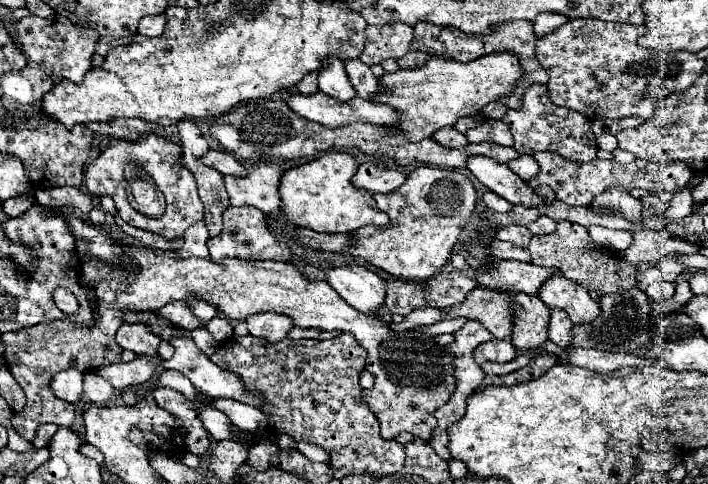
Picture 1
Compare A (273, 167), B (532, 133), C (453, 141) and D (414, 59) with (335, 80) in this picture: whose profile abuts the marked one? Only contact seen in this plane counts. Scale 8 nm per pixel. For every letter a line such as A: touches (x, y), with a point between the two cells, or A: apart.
A: apart
B: apart
C: apart
D: apart

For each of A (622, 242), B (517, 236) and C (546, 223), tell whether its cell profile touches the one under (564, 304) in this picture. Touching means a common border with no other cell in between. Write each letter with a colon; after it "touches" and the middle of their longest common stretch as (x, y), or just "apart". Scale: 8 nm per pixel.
A: apart
B: apart
C: apart

